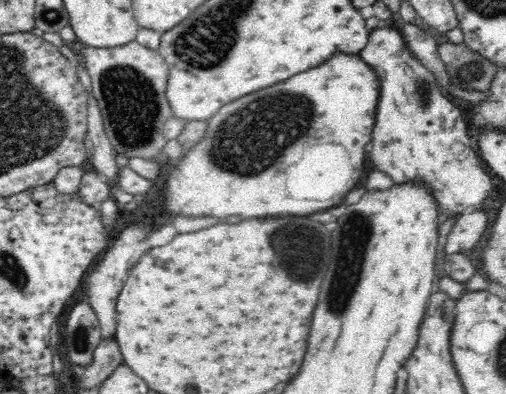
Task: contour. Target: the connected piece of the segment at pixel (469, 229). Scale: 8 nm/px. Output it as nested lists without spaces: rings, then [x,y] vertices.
[[[476,207],[459,216],[448,233],[444,253],[463,253],[472,249],[488,227],[488,213],[484,209],[480,211]]]

